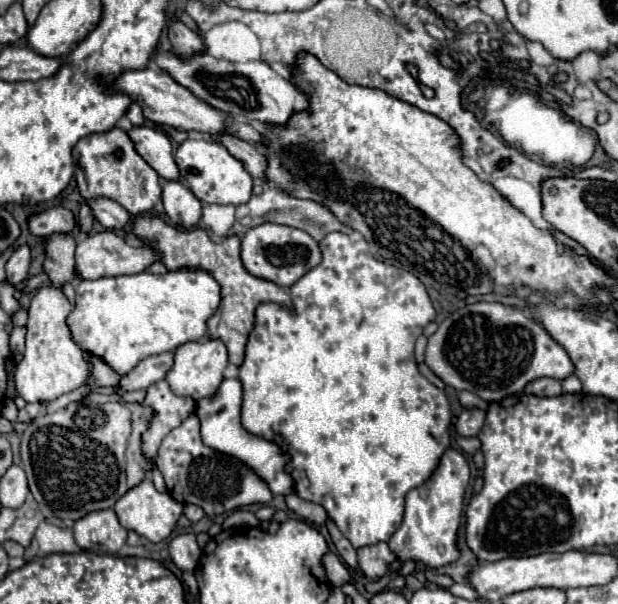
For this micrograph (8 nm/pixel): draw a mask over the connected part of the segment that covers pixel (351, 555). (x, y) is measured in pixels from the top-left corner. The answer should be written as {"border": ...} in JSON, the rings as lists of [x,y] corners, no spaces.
{"border":[[[329,519],[327,521],[327,529],[329,529],[329,533],[331,533],[331,539],[333,539],[333,543],[335,543],[335,547],[337,547],[337,553],[341,555],[341,559],[345,561],[345,565],[347,567],[351,567],[359,577],[365,577],[363,573],[361,573],[361,569],[359,569],[359,565],[357,565],[357,549],[343,537],[343,533],[335,527],[335,523]]]}

